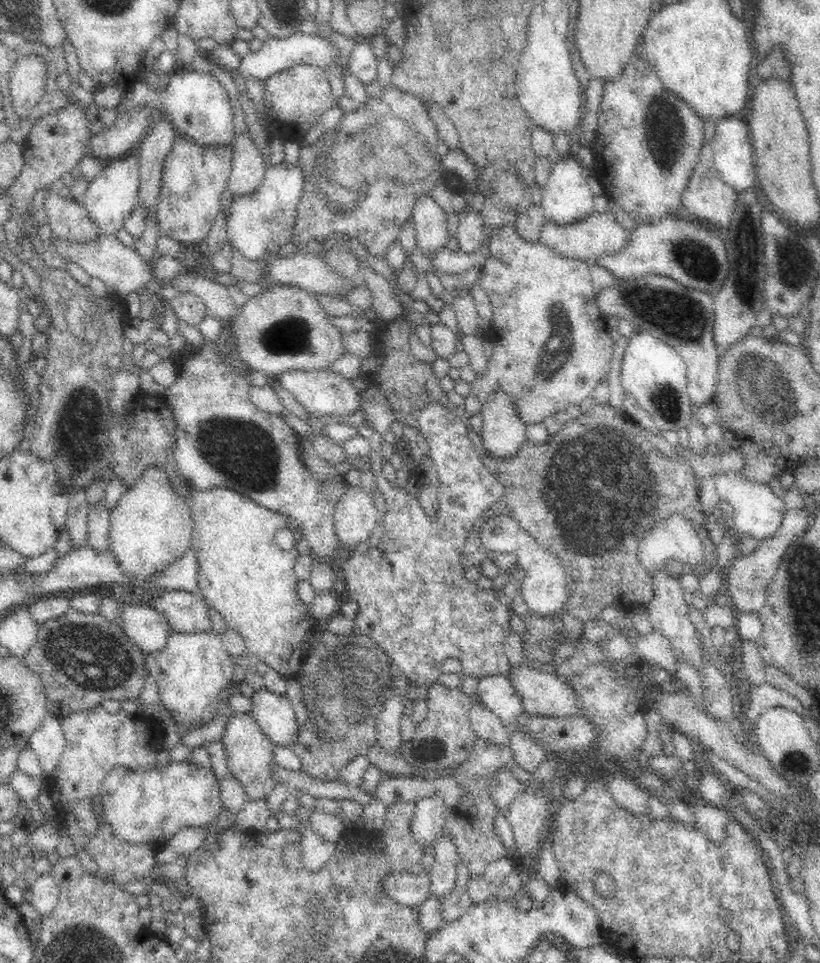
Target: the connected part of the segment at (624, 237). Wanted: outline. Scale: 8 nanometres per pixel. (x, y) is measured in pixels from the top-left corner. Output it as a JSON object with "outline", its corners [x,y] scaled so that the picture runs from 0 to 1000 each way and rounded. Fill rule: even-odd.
{"outline":[[[746,219],[724,221],[702,233],[695,235],[678,235],[674,231],[666,231],[659,251],[677,260],[688,269],[700,269],[717,275],[727,275],[729,270],[759,264],[768,253],[768,242],[751,229]]]}

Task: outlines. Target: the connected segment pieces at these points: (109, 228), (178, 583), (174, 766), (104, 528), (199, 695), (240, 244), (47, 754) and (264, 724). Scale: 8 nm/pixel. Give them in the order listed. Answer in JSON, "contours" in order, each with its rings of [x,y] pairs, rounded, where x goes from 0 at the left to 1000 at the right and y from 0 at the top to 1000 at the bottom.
{"contours":[[[[168,155],[155,164],[127,172],[117,184],[109,188],[106,198],[98,208],[105,224],[112,229],[120,246],[139,245],[151,235],[152,226],[167,212]]],[[[232,569],[217,582],[196,593],[190,593],[179,602],[176,612],[193,611],[193,613],[243,618],[241,596],[244,596],[244,580],[241,574]]],[[[235,789],[209,791],[201,799],[194,796],[159,801],[152,798],[139,798],[126,808],[121,827],[127,853],[137,861],[140,871],[166,879],[178,875],[191,881],[191,884],[227,860],[254,863],[265,855],[272,842],[267,828],[267,812],[259,799],[251,799]]],[[[127,519],[116,521],[109,526],[106,538],[106,561],[112,569],[126,572],[132,569],[134,544],[137,544],[137,526],[132,526]]],[[[261,655],[234,658],[210,656],[204,660],[202,669],[195,677],[188,677],[188,679],[178,680],[176,683],[182,702],[190,705],[199,736],[212,737],[220,746],[218,753],[223,756],[232,749],[244,750],[250,747],[254,750],[259,741],[261,741],[262,735],[268,731],[265,728],[266,721],[268,721],[271,714],[284,708],[285,692],[280,687],[282,680],[276,677],[267,658]]],[[[366,170],[332,172],[324,177],[322,189],[312,201],[285,208],[277,228],[277,247],[285,260],[305,272],[337,266],[341,258],[356,246],[371,191],[373,182]]],[[[61,741],[56,744],[51,754],[37,764],[35,774],[46,786],[54,809],[57,808],[71,793],[71,788],[80,775],[73,746]]],[[[326,717],[311,719],[305,724],[307,737],[302,739],[317,758],[337,775],[352,775],[359,771],[362,757],[361,742],[349,722],[337,722]]]]}

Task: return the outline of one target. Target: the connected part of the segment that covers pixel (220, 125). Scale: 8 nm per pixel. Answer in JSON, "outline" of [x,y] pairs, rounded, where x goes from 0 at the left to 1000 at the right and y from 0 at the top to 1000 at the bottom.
{"outline":[[[220,71],[210,76],[201,91],[185,94],[177,86],[166,85],[150,100],[151,116],[172,108],[188,109],[201,116],[215,139],[224,139],[245,151],[270,151],[284,146],[284,112],[276,90],[256,74]]]}

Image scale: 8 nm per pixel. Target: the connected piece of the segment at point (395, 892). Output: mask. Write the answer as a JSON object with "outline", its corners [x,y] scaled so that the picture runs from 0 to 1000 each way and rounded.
{"outline":[[[515,902],[511,908],[480,908],[472,911],[470,922],[483,937],[501,942],[511,942],[527,930],[527,910],[524,903]]]}

